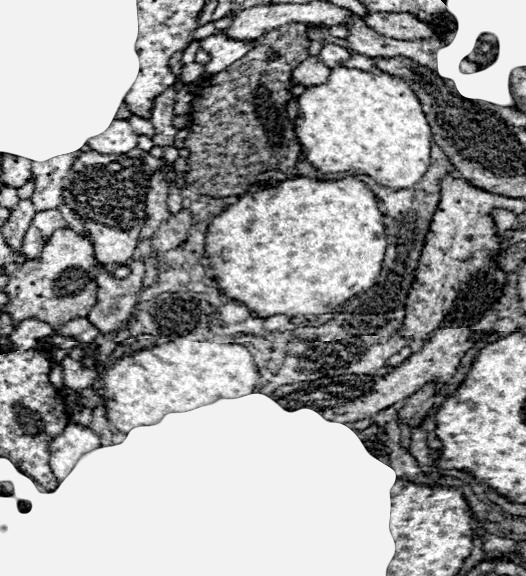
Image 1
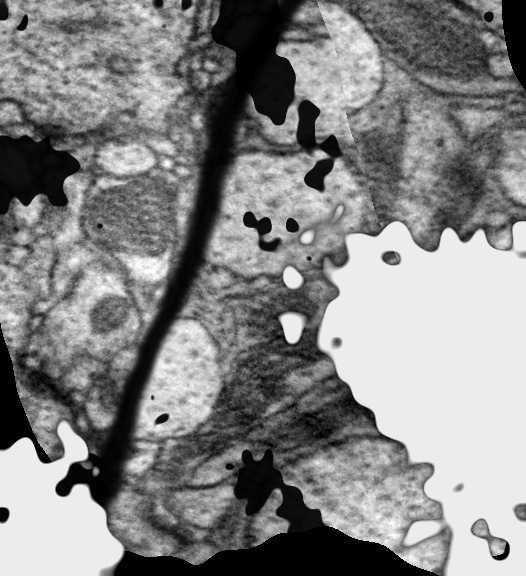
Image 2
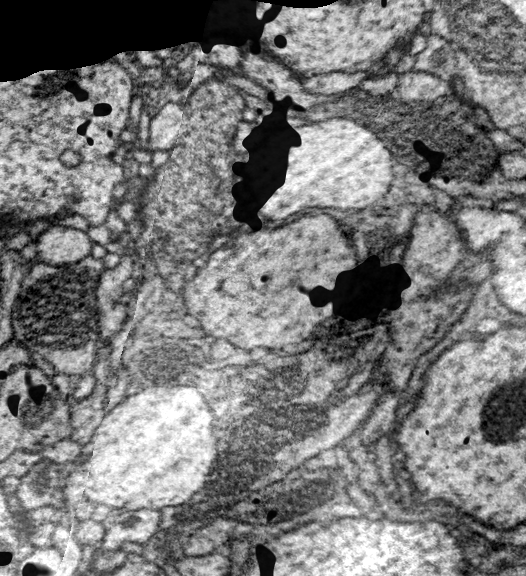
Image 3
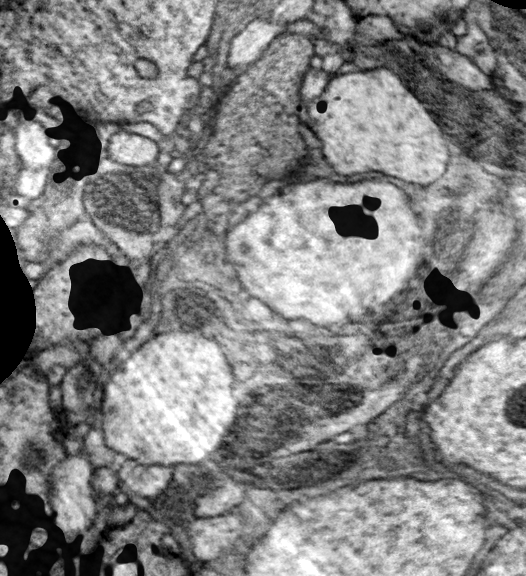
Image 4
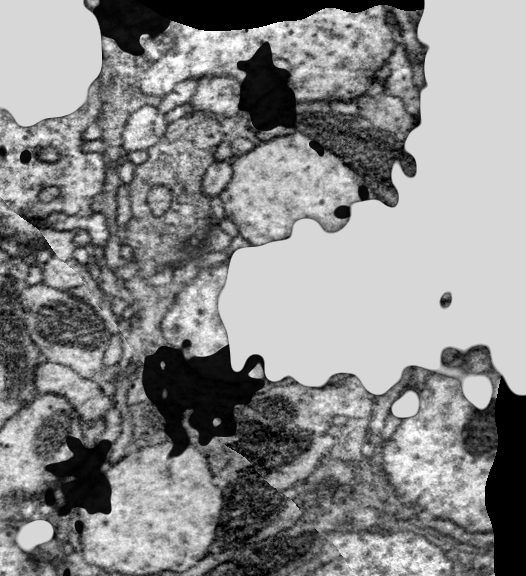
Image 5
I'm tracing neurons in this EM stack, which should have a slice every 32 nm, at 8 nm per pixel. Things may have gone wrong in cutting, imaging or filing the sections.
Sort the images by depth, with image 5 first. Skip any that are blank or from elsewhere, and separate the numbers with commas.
5, 4, 3, 2, 1

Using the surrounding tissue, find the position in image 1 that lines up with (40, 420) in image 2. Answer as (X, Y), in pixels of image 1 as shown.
(17, 370)

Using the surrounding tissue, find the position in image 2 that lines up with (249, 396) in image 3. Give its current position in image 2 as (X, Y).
(254, 326)

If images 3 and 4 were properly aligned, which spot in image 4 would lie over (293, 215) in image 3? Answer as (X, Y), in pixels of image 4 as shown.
(358, 175)

